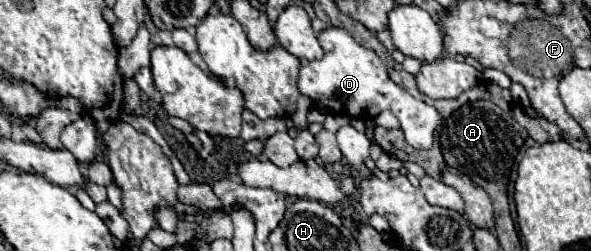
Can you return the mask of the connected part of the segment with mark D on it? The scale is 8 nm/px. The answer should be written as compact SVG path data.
M326 28L318 32L318 42L324 48L324 56L320 60L306 62L300 70L298 88L306 94L312 104L328 114L344 114L360 120L372 120L378 112L390 110L398 120L406 138L410 138L410 146L428 150L434 142L434 132L442 120L440 112L428 104L412 98L404 88L396 86L390 76L386 64L376 56L376 52L362 48L344 28Z

